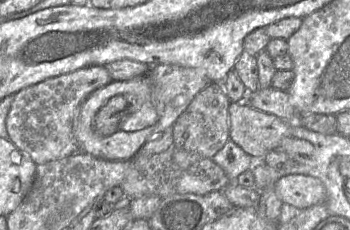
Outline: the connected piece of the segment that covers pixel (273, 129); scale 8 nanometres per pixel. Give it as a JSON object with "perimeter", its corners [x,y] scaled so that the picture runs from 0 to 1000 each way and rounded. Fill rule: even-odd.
{"perimeter":[[[697,443],[654,461],[657,600],[729,700],[789,652],[806,609],[831,596],[834,539],[797,509],[734,478]]]}

